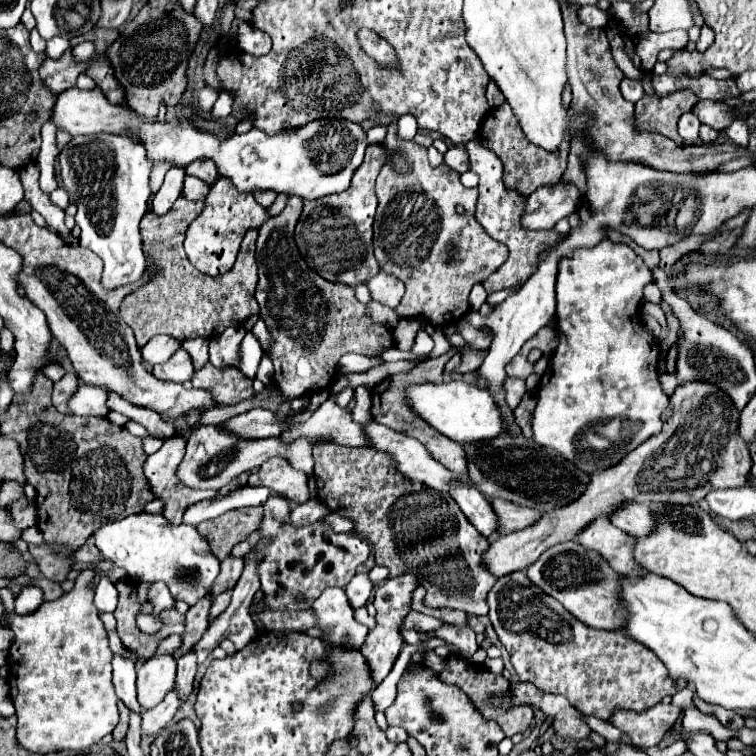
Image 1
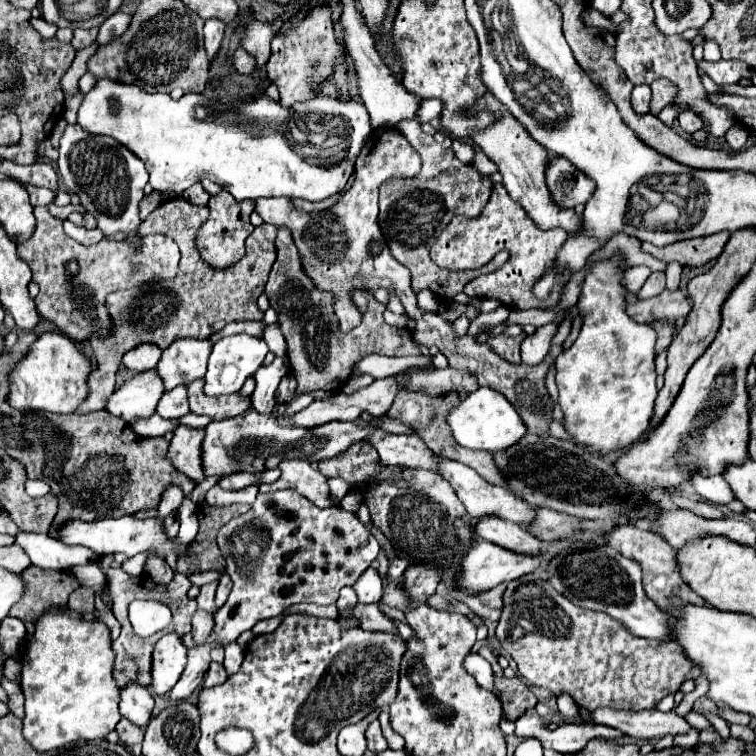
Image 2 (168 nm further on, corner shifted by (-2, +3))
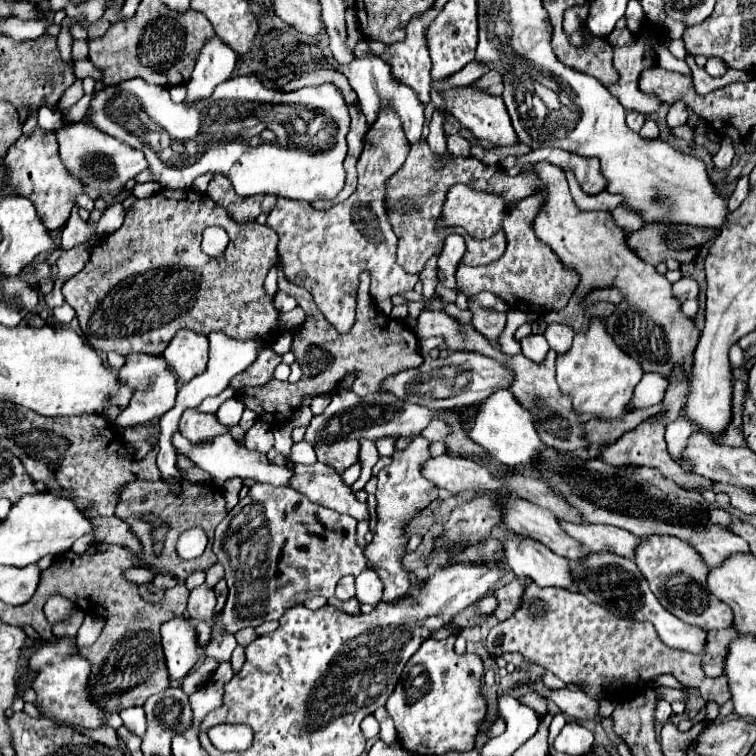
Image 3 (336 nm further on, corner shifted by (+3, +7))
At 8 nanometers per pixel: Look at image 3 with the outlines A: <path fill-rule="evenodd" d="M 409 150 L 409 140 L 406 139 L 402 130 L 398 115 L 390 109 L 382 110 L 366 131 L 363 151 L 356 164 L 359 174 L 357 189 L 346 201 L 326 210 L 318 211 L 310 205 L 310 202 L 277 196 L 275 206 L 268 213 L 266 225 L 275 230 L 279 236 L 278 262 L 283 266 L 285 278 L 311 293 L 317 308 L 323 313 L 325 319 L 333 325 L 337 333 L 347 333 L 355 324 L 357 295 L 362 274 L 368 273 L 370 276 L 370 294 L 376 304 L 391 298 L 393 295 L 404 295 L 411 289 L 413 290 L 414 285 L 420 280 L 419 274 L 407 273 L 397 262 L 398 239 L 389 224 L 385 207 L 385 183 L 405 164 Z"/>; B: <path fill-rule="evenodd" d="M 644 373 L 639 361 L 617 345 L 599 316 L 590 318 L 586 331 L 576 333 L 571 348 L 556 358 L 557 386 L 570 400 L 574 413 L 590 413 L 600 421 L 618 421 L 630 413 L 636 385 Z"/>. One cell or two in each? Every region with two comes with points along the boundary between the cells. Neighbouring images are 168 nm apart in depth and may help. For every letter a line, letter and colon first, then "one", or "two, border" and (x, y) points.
A: one
B: one

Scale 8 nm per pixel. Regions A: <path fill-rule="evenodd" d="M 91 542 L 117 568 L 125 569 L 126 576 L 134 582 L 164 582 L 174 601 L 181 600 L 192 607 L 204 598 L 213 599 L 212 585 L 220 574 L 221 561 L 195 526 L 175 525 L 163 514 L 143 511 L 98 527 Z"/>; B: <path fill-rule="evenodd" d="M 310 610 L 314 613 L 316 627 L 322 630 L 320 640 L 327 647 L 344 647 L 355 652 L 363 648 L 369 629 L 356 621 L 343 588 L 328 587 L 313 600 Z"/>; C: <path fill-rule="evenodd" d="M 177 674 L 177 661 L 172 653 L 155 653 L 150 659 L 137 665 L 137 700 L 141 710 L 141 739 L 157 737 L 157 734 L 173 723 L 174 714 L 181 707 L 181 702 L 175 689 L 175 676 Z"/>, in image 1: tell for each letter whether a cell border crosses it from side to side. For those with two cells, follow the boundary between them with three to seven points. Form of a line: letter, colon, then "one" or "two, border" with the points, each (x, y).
A: one
B: one
C: two, border (174, 689), (157, 704), (142, 711)

